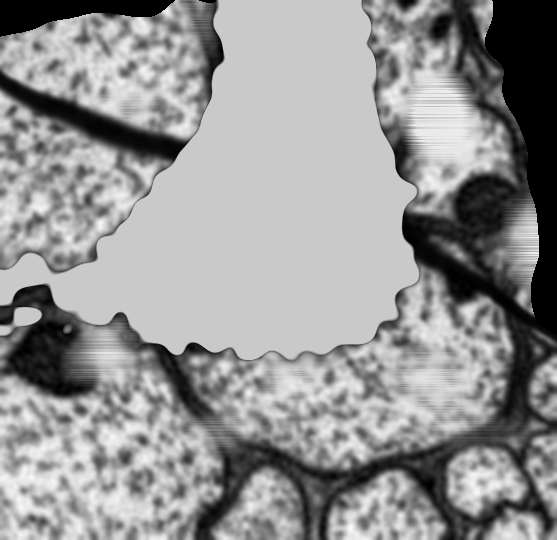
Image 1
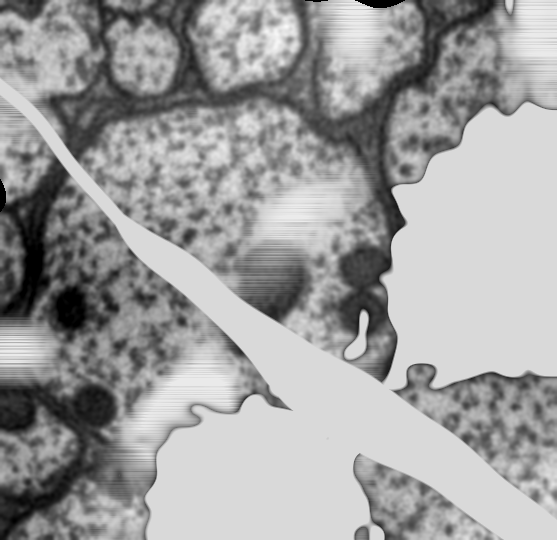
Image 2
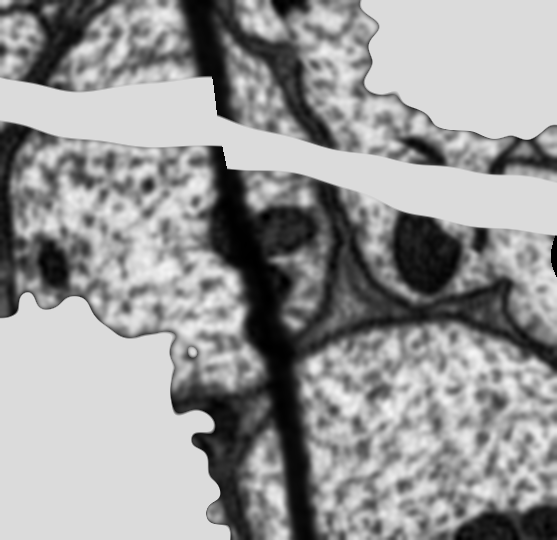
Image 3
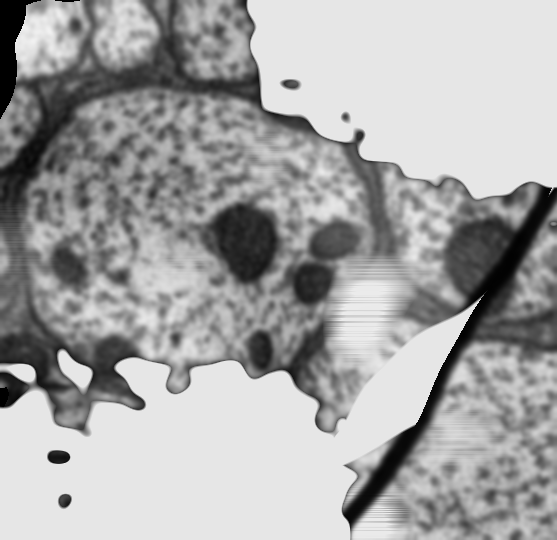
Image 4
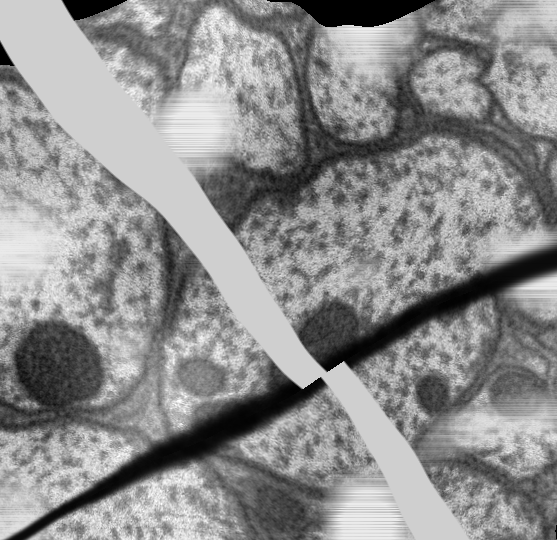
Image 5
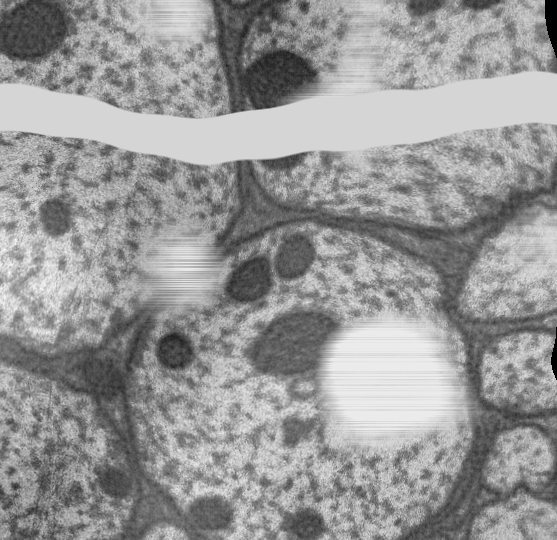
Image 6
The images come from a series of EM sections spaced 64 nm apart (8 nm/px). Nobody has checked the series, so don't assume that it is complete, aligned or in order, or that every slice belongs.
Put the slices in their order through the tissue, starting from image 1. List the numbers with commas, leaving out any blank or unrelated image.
1, 2, 3, 4, 6, 5

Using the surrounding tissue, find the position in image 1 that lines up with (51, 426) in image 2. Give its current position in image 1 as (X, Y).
(428, 203)

